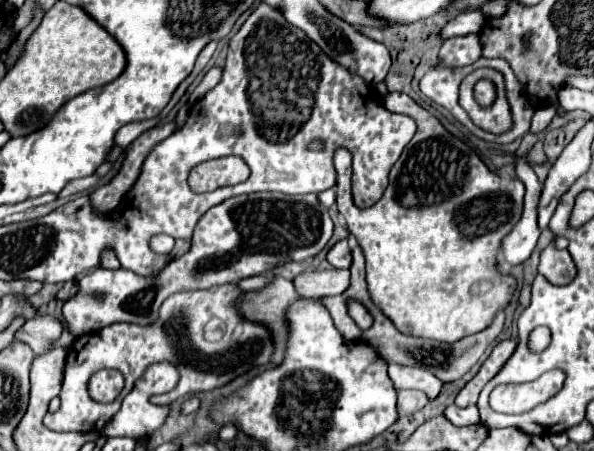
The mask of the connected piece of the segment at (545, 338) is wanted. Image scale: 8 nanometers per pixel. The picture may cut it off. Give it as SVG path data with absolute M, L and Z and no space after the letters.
M538 327L536 331L530 333L530 349L532 351L542 351L550 343L550 331L546 327Z

